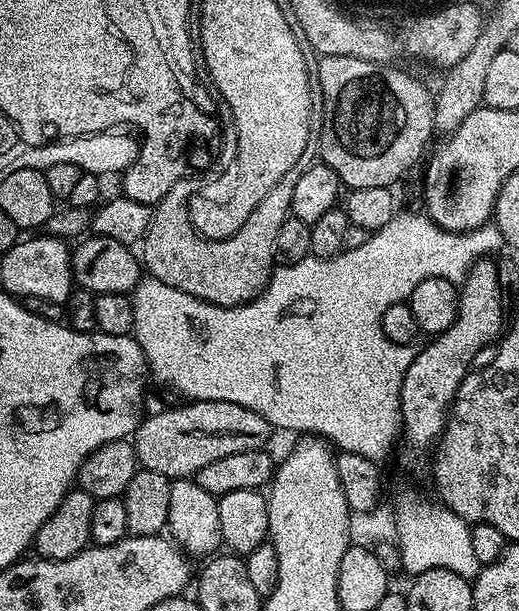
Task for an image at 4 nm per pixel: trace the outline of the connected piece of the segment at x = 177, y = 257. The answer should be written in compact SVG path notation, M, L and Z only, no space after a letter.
M315 150L304 151L302 157L298 157L298 161L294 161L294 169L290 169L290 173L286 173L286 177L282 177L282 181L278 181L278 185L274 185L274 189L270 189L270 193L266 193L266 197L262 197L260 208L256 213L246 217L246 225L242 225L242 229L238 229L238 233L234 236L234 243L232 239L207 239L201 235L196 239L188 239L188 231L180 231L180 239L178 239L176 219L178 219L178 211L180 211L180 195L184 193L186 198L191 199L198 190L195 178L189 177L178 181L180 191L170 189L172 199L162 197L162 201L155 204L152 220L142 240L142 248L144 247L144 255L142 251L143 270L151 278L165 283L167 287L182 289L182 293L190 293L190 297L198 297L202 301L213 303L219 307L241 307L243 303L251 303L266 290L268 281L272 278L274 237L278 237L278 228L281 227L282 221L286 221L290 217L294 185L298 185L298 177L302 177L302 173L306 173L306 169L313 167L317 161L318 155Z

